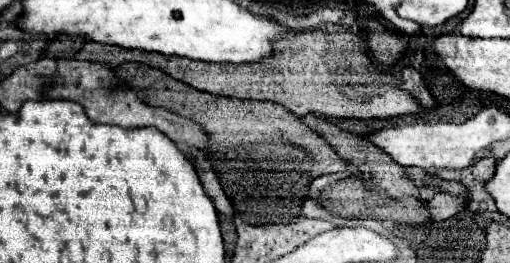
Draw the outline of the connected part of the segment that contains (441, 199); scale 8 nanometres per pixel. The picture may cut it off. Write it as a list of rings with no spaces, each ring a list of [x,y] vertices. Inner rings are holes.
[[[435,194],[431,200],[425,202],[431,222],[441,222],[455,216],[465,206],[465,198],[451,196],[451,194]]]

